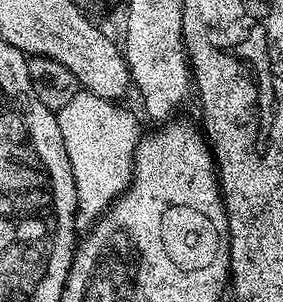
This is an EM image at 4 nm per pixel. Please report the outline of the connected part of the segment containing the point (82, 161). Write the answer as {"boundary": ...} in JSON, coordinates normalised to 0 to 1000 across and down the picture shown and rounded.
{"boundary":[[[276,298],[237,351],[198,361],[208,444],[223,444],[272,632],[272,699],[314,735],[339,732],[438,639],[470,589],[470,517],[505,437],[484,427],[481,391],[428,351],[350,325],[350,311]]]}

